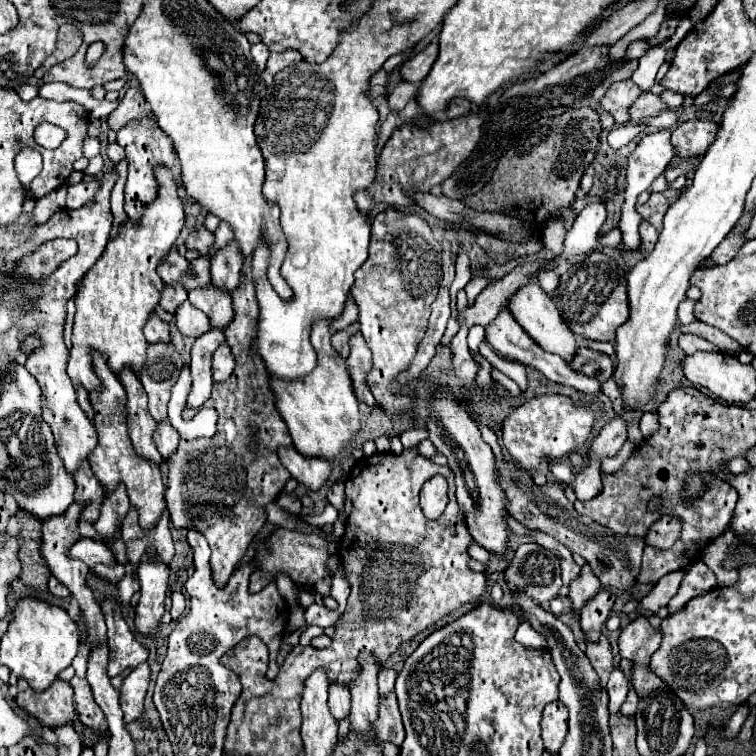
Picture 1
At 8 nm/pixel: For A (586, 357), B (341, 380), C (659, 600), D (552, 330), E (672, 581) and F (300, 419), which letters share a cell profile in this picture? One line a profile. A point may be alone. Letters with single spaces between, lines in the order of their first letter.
A
B F
C E
D

